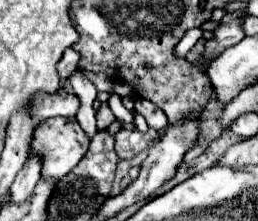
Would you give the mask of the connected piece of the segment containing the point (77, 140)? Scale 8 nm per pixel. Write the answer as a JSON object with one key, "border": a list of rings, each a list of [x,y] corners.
{"border":[[[48,118],[40,122],[30,142],[30,154],[38,156],[42,162],[40,178],[48,182],[58,182],[60,178],[64,178],[80,162],[86,150],[88,150],[88,136],[84,134],[76,118]]]}

